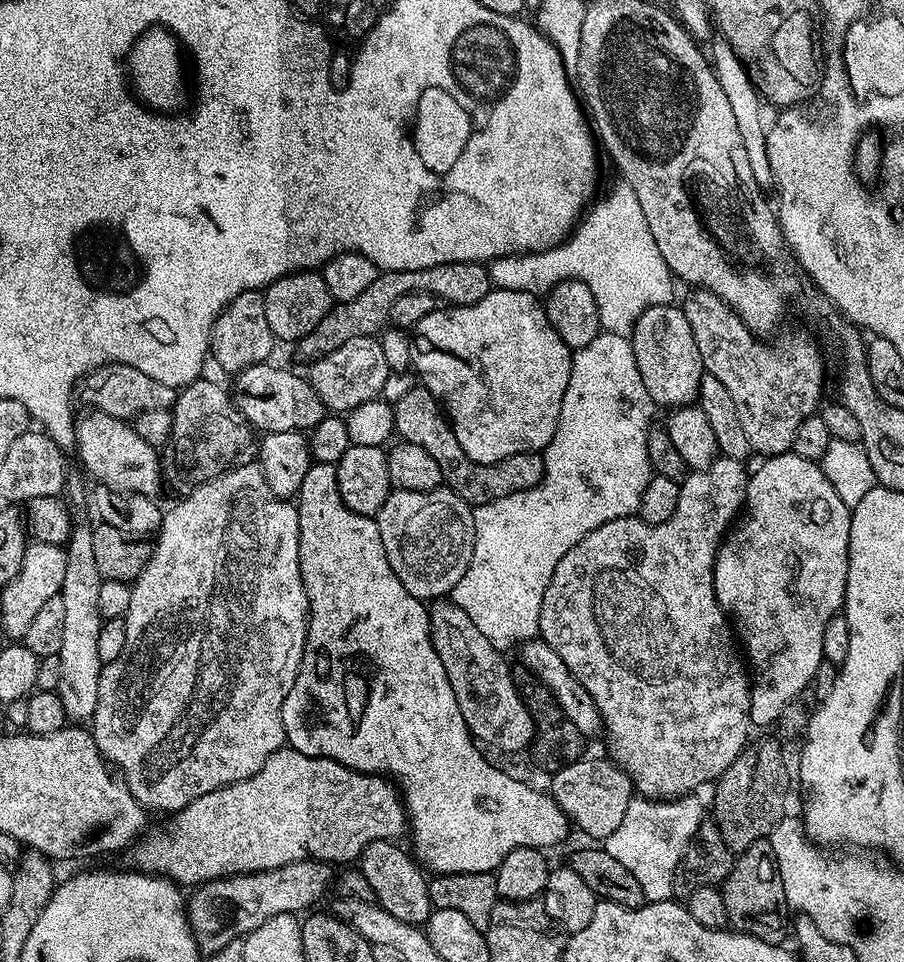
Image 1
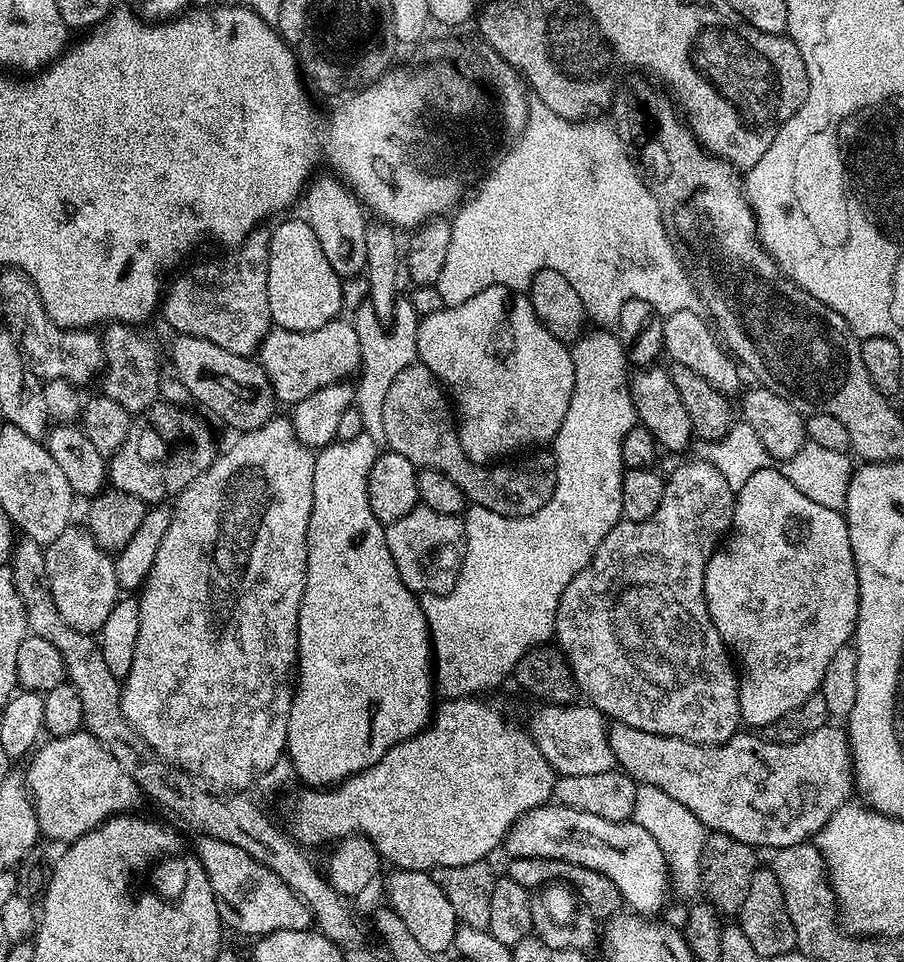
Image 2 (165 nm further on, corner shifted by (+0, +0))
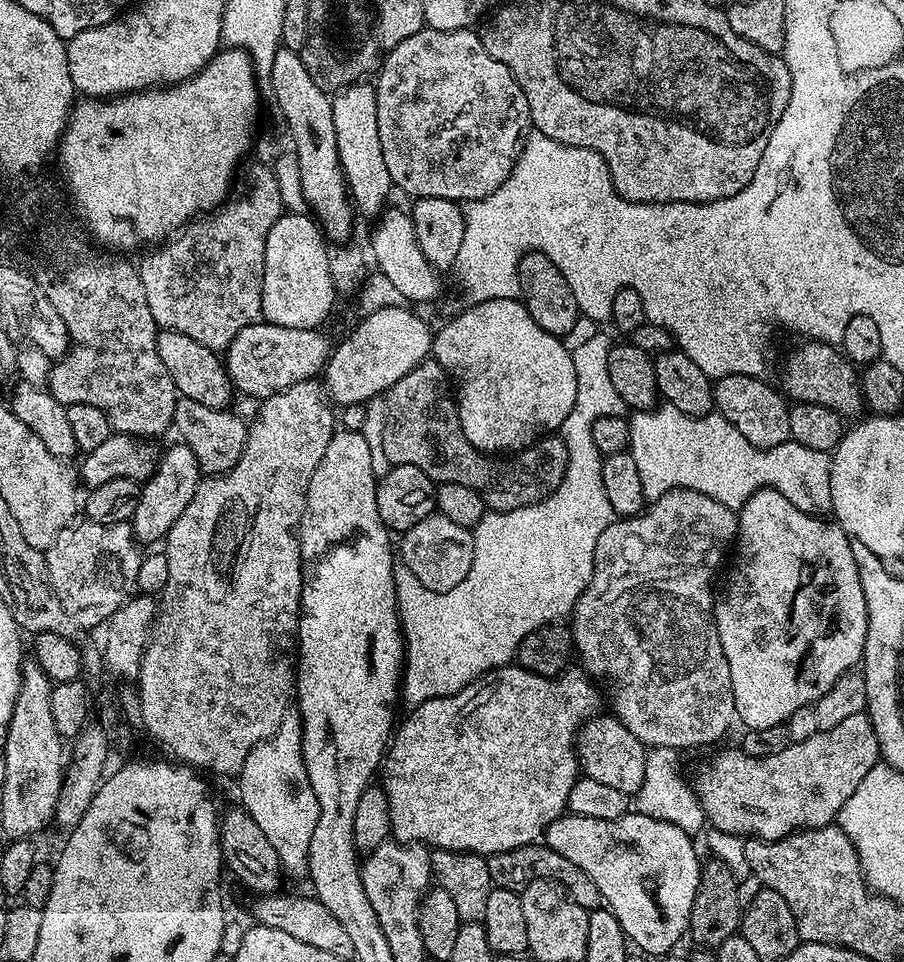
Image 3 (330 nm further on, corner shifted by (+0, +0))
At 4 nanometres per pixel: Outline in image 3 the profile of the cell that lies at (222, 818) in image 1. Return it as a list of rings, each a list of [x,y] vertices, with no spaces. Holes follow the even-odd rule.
[[[519,666],[493,668],[477,675],[471,684],[452,696],[439,696],[415,705],[409,711],[412,713],[401,722],[400,729],[398,727],[395,729],[386,752],[386,759],[382,764],[383,771],[386,770],[388,774],[384,788],[390,802],[393,833],[402,835],[399,837],[408,842],[423,842],[432,848],[449,848],[455,852],[478,852],[485,858],[491,856],[493,852],[510,850],[539,841],[547,833],[548,828],[560,816],[565,815],[570,792],[574,790],[582,772],[582,764],[578,759],[578,737],[584,726],[599,713],[596,711],[600,708],[600,696],[596,693],[595,686],[582,673],[572,671],[565,670],[558,678],[553,678],[527,672],[525,668]]]

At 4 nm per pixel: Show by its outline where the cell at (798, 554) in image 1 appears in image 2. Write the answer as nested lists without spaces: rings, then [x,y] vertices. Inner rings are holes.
[[[760,468],[757,472],[750,473],[745,478],[744,485],[735,493],[732,527],[727,533],[726,539],[708,560],[704,571],[704,597],[706,606],[710,610],[710,618],[718,630],[718,634],[724,639],[731,655],[738,661],[741,721],[752,727],[749,729],[760,730],[770,722],[774,722],[774,718],[782,718],[782,714],[799,710],[802,702],[806,702],[806,698],[810,698],[810,694],[820,691],[820,683],[826,674],[826,666],[830,666],[830,658],[834,656],[834,650],[845,647],[853,639],[856,631],[860,595],[858,594],[858,574],[850,546],[847,519],[841,513],[830,510],[826,506],[820,506],[818,502],[812,502],[810,498],[806,498],[806,494],[802,494],[802,490],[798,490],[798,486],[794,486],[786,479],[783,471],[776,469],[775,472],[772,468]]]

